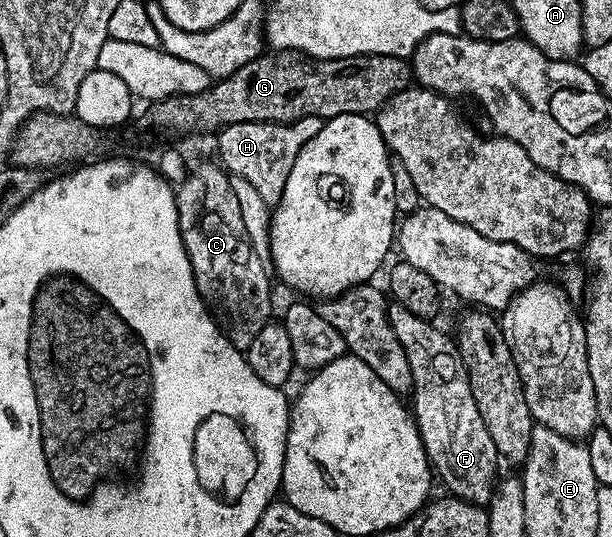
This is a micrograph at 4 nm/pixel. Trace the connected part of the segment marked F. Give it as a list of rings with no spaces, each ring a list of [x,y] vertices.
[[[390,305],[387,313],[390,328],[409,355],[409,373],[413,376],[411,410],[436,477],[438,474],[445,481],[449,489],[446,491],[452,497],[485,506],[491,500],[498,477],[499,455],[491,440],[491,432],[487,432],[487,424],[483,424],[483,416],[479,416],[469,374],[461,363],[454,339],[436,330],[432,321],[415,316],[402,306]]]

